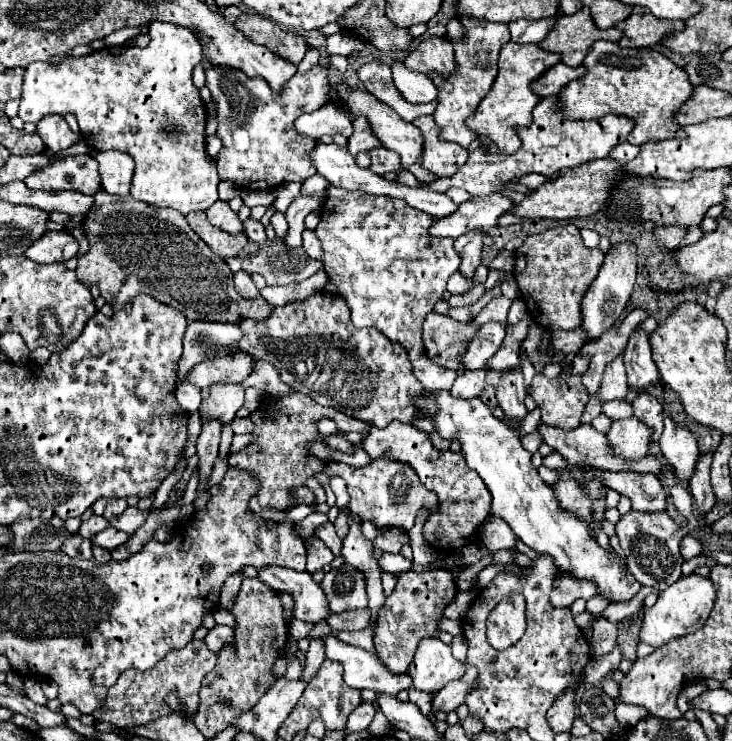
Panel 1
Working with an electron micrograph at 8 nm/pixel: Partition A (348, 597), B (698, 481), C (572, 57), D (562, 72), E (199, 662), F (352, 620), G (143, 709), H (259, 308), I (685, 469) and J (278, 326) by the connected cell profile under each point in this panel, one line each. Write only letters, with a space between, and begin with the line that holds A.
A
B
C
D
E G
F
H
I
J

